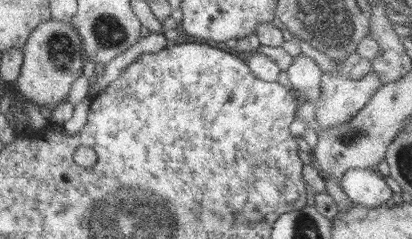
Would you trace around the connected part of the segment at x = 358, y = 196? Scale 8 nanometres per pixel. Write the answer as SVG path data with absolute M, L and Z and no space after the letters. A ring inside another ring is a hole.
M350 168L338 184L352 203L377 208L393 195L383 177L377 168Z

